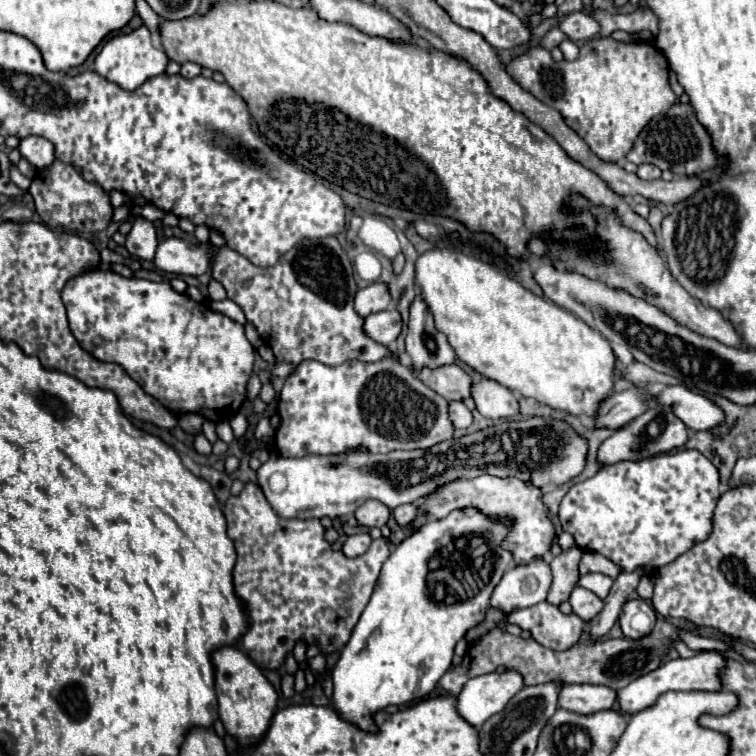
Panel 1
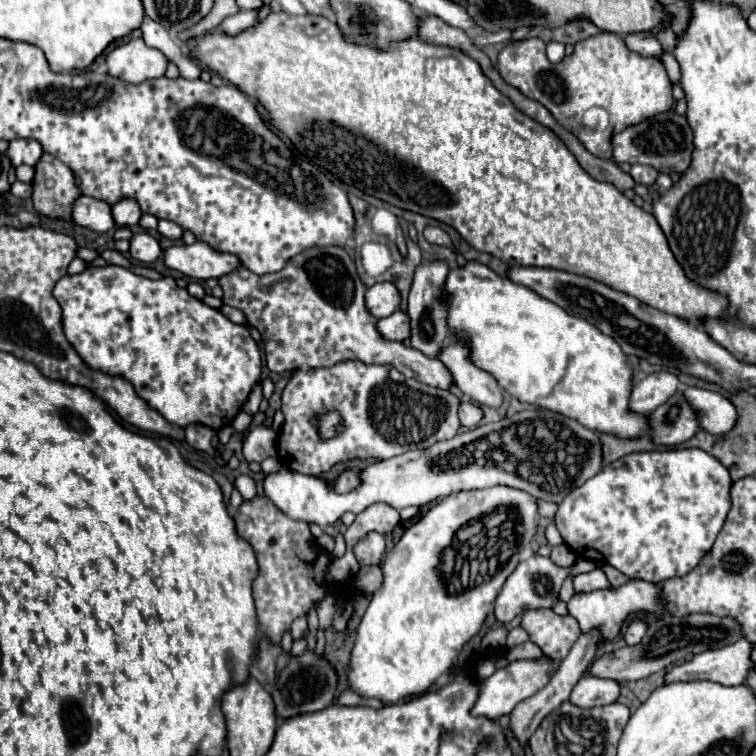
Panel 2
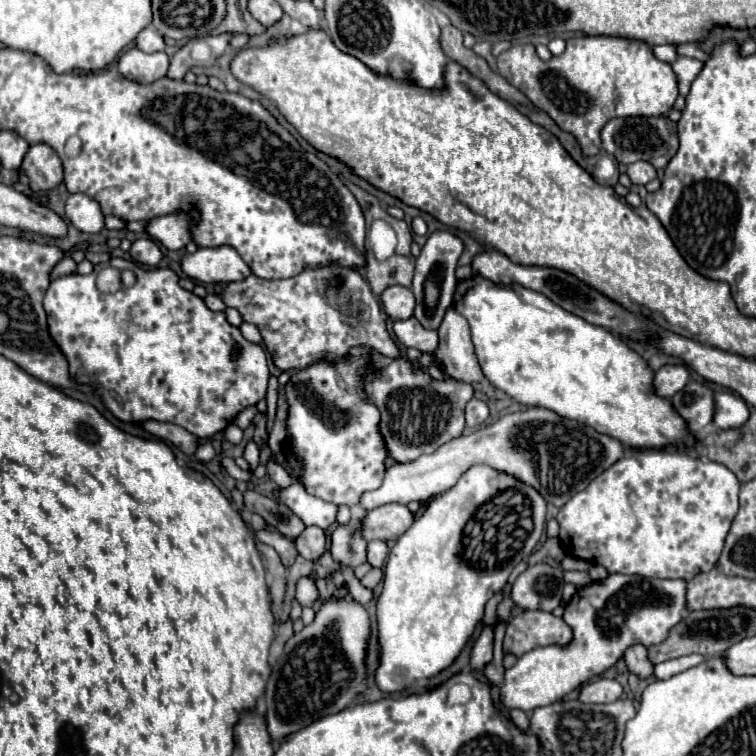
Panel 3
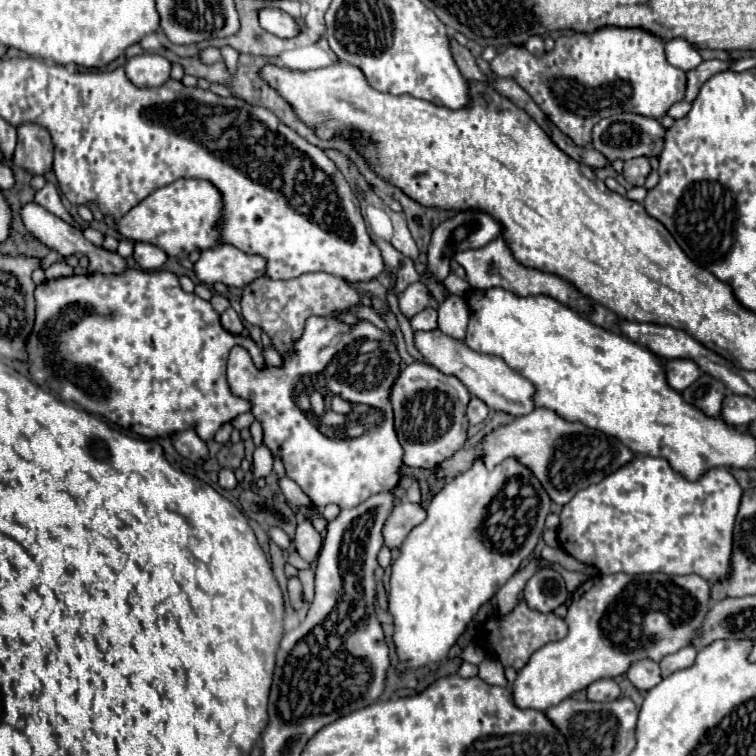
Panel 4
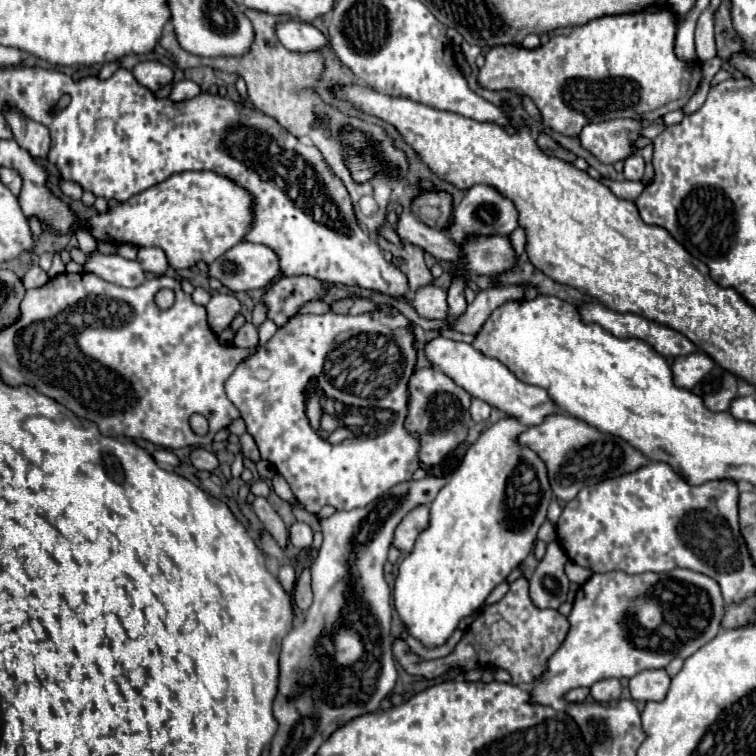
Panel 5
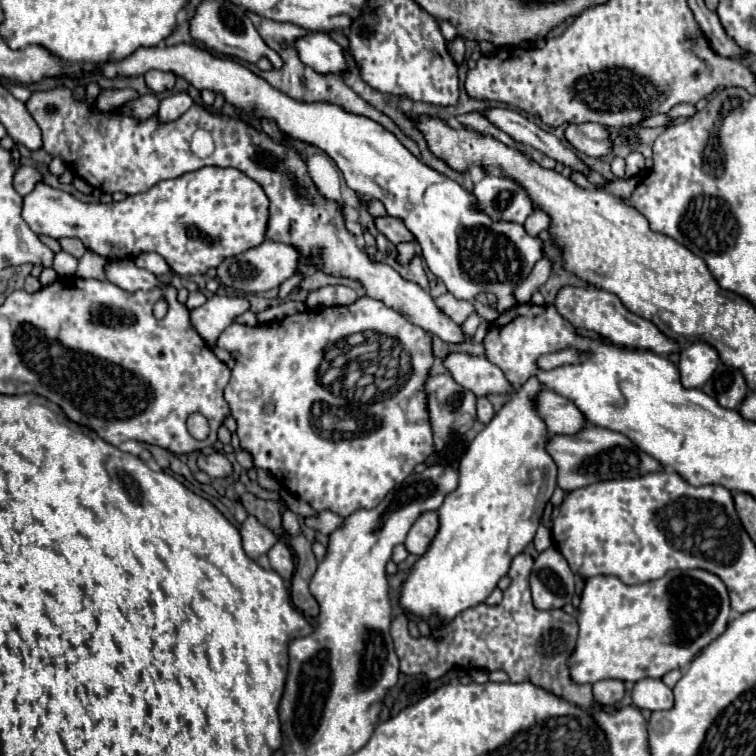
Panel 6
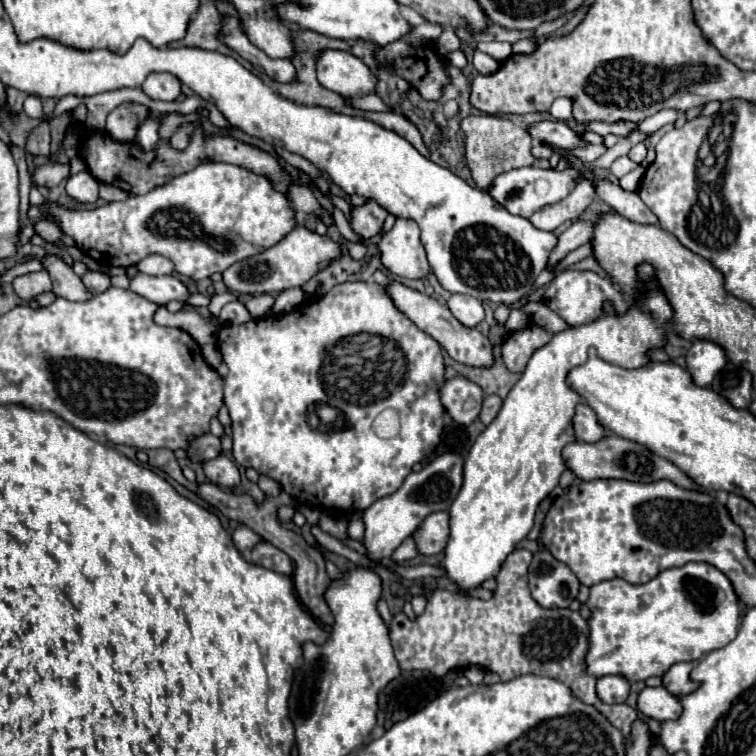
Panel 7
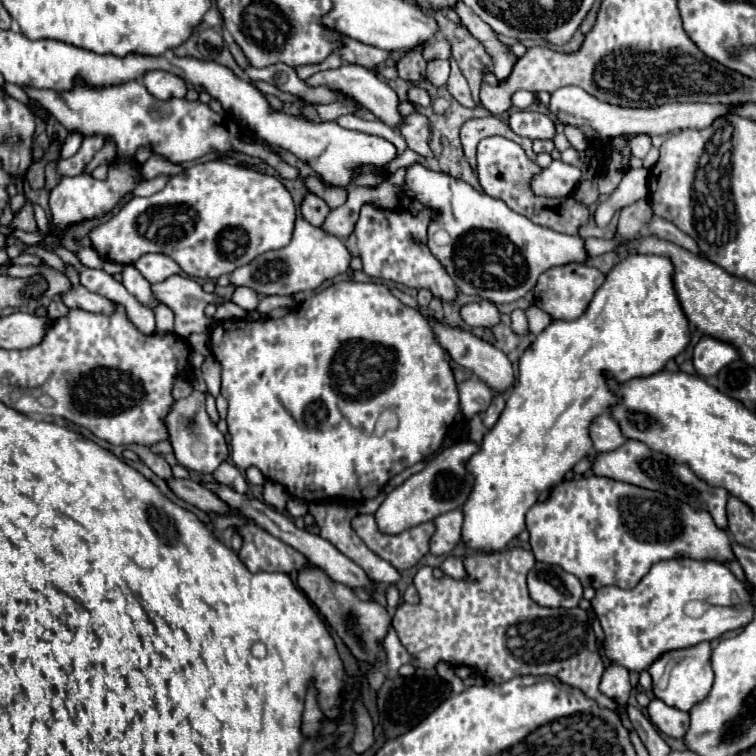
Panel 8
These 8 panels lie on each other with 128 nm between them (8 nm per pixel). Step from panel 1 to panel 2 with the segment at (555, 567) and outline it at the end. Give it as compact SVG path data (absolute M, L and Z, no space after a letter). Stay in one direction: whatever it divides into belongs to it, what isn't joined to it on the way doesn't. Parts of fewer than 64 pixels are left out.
M562 544L562 546L554 546L552 548L552 554L550 554L550 558L552 558L552 562L556 564L556 566L560 566L560 568L570 568L574 562L576 562L576 552L572 552L566 544Z

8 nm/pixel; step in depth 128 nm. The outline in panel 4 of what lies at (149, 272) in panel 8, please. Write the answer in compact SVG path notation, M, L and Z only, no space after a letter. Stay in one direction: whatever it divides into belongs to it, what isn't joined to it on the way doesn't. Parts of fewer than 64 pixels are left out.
M136 242L134 244L134 254L132 258L140 264L140 268L144 270L158 270L164 262L166 262L166 252L160 250L154 244L146 244L146 242Z

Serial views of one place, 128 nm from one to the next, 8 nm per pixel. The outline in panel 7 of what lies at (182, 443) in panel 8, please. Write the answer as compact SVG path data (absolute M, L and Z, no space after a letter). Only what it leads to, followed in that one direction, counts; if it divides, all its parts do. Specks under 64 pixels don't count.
M204 434L204 436L196 438L196 440L192 440L192 444L190 444L190 448L188 448L190 460L194 460L194 462L212 460L212 458L216 458L220 452L222 452L222 448L220 448L220 438L212 436L212 434Z

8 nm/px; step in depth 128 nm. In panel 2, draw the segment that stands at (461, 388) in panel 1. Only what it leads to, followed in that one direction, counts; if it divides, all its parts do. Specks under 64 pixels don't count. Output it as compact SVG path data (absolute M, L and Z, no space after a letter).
M306 248L304 252L296 254L280 272L258 276L250 272L248 268L240 266L236 272L224 274L218 278L218 284L224 290L222 302L228 306L234 306L242 310L252 326L258 328L264 352L266 352L266 364L272 372L292 372L296 368L330 368L342 360L360 360L364 364L390 364L396 370L400 370L404 376L420 380L428 386L436 386L442 390L448 390L454 380L452 374L440 360L432 360L424 356L422 352L416 352L414 348L404 346L402 342L390 342L384 340L376 330L376 318L366 310L364 306L364 292L366 286L360 282L354 260L344 248Z

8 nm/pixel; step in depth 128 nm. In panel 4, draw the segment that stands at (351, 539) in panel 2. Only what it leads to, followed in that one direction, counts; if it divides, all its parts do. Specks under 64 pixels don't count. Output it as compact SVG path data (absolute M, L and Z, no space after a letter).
M396 502L392 506L392 512L384 524L384 546L390 550L400 548L408 532L418 526L426 518L426 512L420 504L412 502Z

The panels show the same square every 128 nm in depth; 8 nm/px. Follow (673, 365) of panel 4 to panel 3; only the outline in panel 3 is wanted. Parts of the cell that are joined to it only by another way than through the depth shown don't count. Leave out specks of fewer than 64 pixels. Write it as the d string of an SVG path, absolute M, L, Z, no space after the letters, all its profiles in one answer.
M662 366L652 380L652 388L660 398L672 398L678 390L686 386L690 372L684 366Z

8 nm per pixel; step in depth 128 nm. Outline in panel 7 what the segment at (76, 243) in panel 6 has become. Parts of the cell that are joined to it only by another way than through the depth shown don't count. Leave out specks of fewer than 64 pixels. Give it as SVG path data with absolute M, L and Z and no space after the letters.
M38 222L38 224L34 226L34 230L36 230L38 236L42 236L42 238L48 240L48 242L62 242L64 246L76 246L76 242L74 242L72 238L64 236L64 234L60 232L60 228L58 228L56 224L52 224L52 222Z

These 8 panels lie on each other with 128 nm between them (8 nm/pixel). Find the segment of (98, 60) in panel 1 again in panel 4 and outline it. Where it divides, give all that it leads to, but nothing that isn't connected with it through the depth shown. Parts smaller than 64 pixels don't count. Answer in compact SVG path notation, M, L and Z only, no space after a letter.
M140 54L126 60L126 76L138 88L160 86L170 78L170 62L160 54Z

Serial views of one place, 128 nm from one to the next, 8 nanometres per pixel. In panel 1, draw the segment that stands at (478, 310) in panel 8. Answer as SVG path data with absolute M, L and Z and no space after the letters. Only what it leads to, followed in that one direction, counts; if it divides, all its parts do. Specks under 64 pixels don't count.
M380 282L358 290L356 296L354 296L356 314L360 314L362 318L368 316L368 314L380 312L380 310L384 310L388 306L390 306L390 294L388 294L386 284L380 284Z

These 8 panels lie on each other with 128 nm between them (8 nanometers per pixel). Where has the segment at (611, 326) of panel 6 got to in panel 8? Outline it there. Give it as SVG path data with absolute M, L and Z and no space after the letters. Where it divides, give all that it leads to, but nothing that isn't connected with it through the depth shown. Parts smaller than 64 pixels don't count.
M566 264L550 268L538 278L538 284L534 288L534 304L556 320L576 320L586 312L592 296L604 284L604 280L606 276L600 270L586 264Z

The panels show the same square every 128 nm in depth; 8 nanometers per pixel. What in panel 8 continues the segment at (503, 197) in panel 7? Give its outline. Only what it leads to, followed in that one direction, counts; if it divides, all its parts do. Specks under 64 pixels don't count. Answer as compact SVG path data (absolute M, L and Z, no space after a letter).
M552 160L550 166L542 168L530 180L530 188L536 196L570 196L580 182L580 168L564 164L562 160Z

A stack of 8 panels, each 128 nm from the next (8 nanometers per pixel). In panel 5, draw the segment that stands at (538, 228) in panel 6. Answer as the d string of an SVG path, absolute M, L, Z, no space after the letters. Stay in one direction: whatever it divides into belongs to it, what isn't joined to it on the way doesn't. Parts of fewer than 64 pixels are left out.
M516 228L508 238L512 240L512 248L516 248L516 258L518 258L518 256L524 252L524 246L526 246L524 230L522 230L522 228Z

